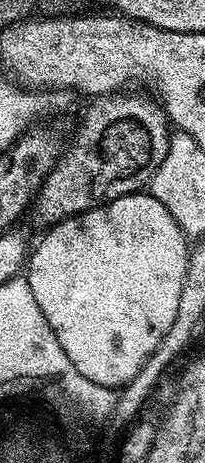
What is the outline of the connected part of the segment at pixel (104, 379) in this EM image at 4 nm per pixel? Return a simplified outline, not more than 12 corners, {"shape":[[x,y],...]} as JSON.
{"shape":[[150,192],[65,218],[26,277],[86,380],[138,375],[189,239]]}

